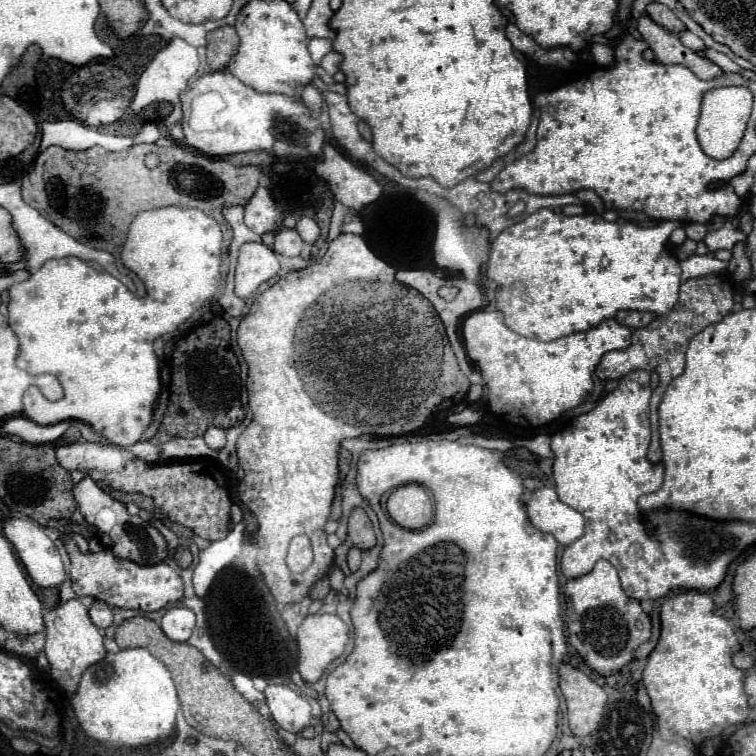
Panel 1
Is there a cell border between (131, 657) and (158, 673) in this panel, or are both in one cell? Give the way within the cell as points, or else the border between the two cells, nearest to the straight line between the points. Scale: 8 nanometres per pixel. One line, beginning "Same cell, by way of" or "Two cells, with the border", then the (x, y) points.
Same cell, by way of (141, 665)

